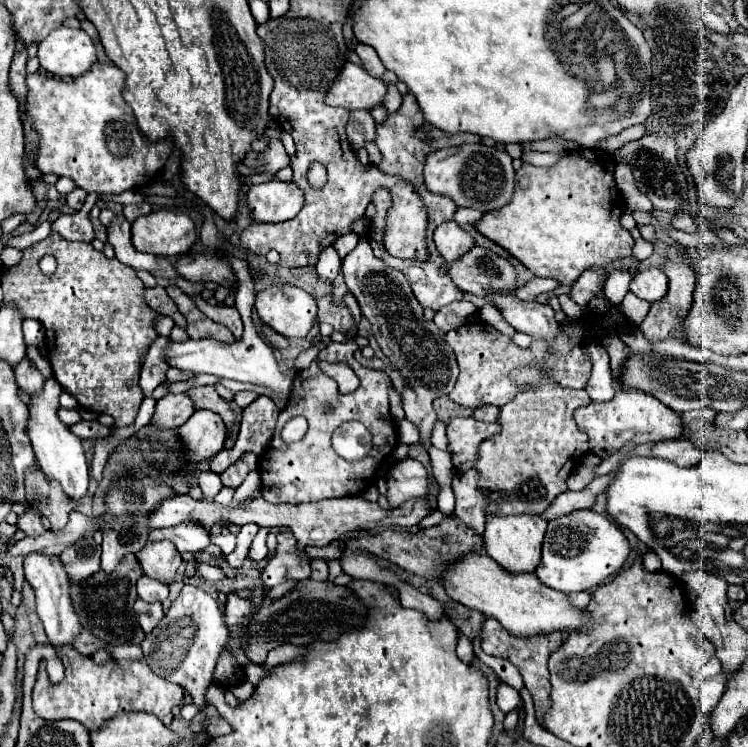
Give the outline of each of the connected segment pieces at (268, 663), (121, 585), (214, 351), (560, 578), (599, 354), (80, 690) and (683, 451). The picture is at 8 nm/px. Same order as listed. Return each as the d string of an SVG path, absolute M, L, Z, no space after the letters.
M279 645L279 647L275 647L275 649L267 655L267 659L265 659L263 665L249 663L249 665L245 665L245 671L247 671L247 673L263 673L263 677L267 677L267 673L269 673L273 667L277 667L277 665L281 665L281 663L287 663L287 661L293 661L293 659L297 659L299 655L305 655L305 647L303 647L303 645Z
M127 555L127 559L123 559L123 563L119 565L119 571L111 575L103 575L103 571L97 571L93 579L87 579L87 583L79 583L79 587L71 583L75 611L83 627L91 631L95 637L111 645L141 645L141 641L145 639L145 633L139 627L133 611L133 603L137 599L135 583L141 575L143 575L143 569L139 559L135 555Z
M251 319L243 321L245 331L243 337L235 343L221 343L221 341L213 341L213 339L189 339L185 343L175 343L171 341L171 345L167 347L167 363L171 367L177 367L181 371L193 371L193 373L211 373L217 377L227 377L227 379L235 379L235 381L243 381L243 383L251 383L251 385L261 385L271 389L283 403L287 403L291 399L291 391L293 391L293 379L289 379L277 365L273 349L267 345L267 341L257 333L257 327L253 325Z
M581 509L549 521L543 541L543 557L535 569L535 575L543 585L563 593L587 591L617 573L627 561L629 553L631 547L627 537L615 523L609 521L607 515L593 513L591 509Z
M595 343L595 347L591 347L591 363L593 371L585 391L593 401L609 401L615 393L615 385L609 369L609 355L601 343Z
M63 647L63 651L57 651L57 655L65 665L63 681L52 685L46 672L46 663L41 663L32 693L33 709L45 721L77 719L89 731L99 731L109 719L123 711L147 711L155 713L165 725L169 725L173 721L173 709L181 705L183 689L155 675L145 659L95 665L89 657L81 655L73 647Z
M681 437L681 439L673 439L673 441L655 443L653 455L671 459L679 465L691 465L691 463L699 463L699 459L703 457L703 451L691 439Z

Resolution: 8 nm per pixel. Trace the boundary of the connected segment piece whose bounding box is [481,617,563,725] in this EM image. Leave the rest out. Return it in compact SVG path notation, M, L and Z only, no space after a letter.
M491 617L485 619L485 627L483 627L483 639L481 639L481 647L487 655L495 655L495 657L503 657L509 659L521 673L525 687L529 689L533 703L535 703L535 717L537 723L543 725L543 717L547 715L547 711L551 709L551 683L549 683L549 671L547 671L547 661L551 657L551 651L557 651L563 643L563 635L533 635L533 637L513 637L501 631L499 623Z

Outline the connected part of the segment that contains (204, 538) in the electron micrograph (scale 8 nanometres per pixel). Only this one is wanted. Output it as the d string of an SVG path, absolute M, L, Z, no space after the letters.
M181 523L179 527L171 527L171 529L159 529L159 531L151 531L149 541L171 541L175 543L179 553L187 553L187 551L203 551L209 545L209 533L203 531L203 527L199 527L199 523L191 525L191 523Z

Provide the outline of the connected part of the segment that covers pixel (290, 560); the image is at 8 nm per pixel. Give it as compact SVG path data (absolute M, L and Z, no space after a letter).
M281 531L277 535L277 553L275 557L265 565L261 573L261 587L269 589L275 585L281 585L289 579L309 579L311 577L311 567L307 561L299 561L295 547L297 539L291 535L291 531Z

